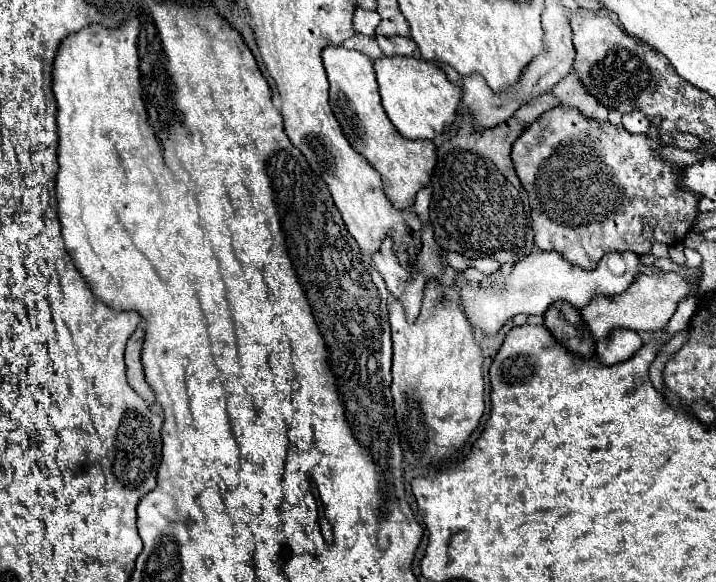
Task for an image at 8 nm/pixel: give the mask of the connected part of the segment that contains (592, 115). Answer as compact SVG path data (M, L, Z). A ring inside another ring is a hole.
M569 73L563 81L559 81L553 87L553 95L559 99L561 107L573 107L579 109L579 113L583 113L583 117L587 119L595 119L599 123L607 121L607 109L597 103L579 83L579 79L575 77L575 73Z

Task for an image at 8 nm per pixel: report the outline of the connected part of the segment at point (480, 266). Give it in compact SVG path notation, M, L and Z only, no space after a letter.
M485 255L475 260L469 260L469 267L475 268L483 273L493 273L500 268L499 262L491 255Z

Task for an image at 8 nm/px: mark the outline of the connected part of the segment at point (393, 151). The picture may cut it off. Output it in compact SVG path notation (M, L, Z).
M325 47L321 57L329 77L329 103L347 141L375 167L375 171L379 171L387 199L397 209L409 209L417 191L429 183L429 175L437 159L433 141L403 139L389 123L389 117L381 105L373 61L367 55L345 47Z

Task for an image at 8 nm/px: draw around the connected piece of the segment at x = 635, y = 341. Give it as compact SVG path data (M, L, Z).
M615 329L615 331L611 331L611 335L607 335L607 339L599 341L599 345L595 345L595 353L603 365L615 365L615 363L623 363L631 355L635 355L641 345L643 345L643 341L635 331Z

